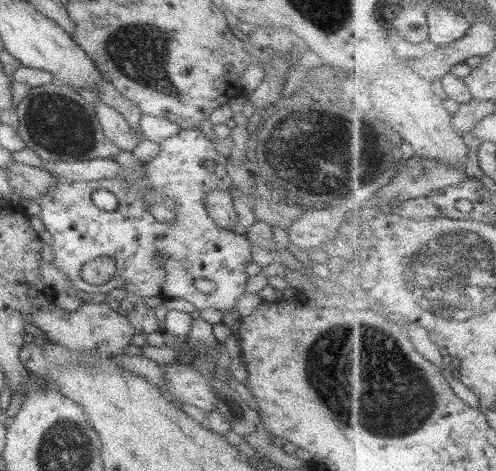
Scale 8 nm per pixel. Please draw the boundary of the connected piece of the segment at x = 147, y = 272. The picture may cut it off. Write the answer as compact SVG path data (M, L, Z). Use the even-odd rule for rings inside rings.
M198 128L181 129L177 135L163 139L158 144L160 145L159 153L151 161L145 163L163 163L161 173L165 175L165 183L173 183L172 199L183 199L183 211L177 211L176 218L170 221L169 224L159 223L146 210L141 190L119 177L77 182L53 175L55 178L54 183L57 184L52 183L50 191L45 195L40 195L35 200L40 207L38 217L53 238L53 265L69 279L73 288L77 289L77 291L84 291L89 295L93 293L107 294L111 289L123 289L133 300L160 296L163 299L184 299L198 311L204 309L215 309L222 313L229 311L235 306L237 298L245 292L245 284L247 284L248 279L245 268L251 262L251 249L250 242L245 235L241 236L232 231L219 229L205 209L206 193L214 189L229 191L233 187L233 180L226 170L227 157L219 155L219 152L213 148L214 145L209 138L205 138ZM205 160L212 160L214 163L212 169L206 169L200 164ZM95 189L106 189L114 193L118 201L116 208L107 212L94 206L89 195ZM157 252L165 258L166 263L163 263L163 265L153 263L153 256ZM101 255L107 255L107 257L111 257L115 261L115 274L104 285L86 283L80 277L83 265ZM198 279L213 282L213 292L208 294L197 292L193 284Z

